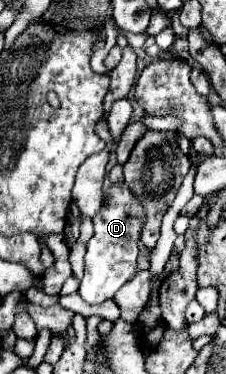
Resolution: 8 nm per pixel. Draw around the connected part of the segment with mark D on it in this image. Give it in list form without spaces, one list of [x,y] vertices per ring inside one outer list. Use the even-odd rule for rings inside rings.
[[[125,183],[111,185],[107,191],[107,203],[93,217],[93,223],[95,223],[95,235],[87,243],[85,275],[79,287],[81,299],[89,305],[97,305],[113,297],[121,289],[121,285],[137,273],[137,253],[139,253],[139,233],[143,225],[143,209]]]

